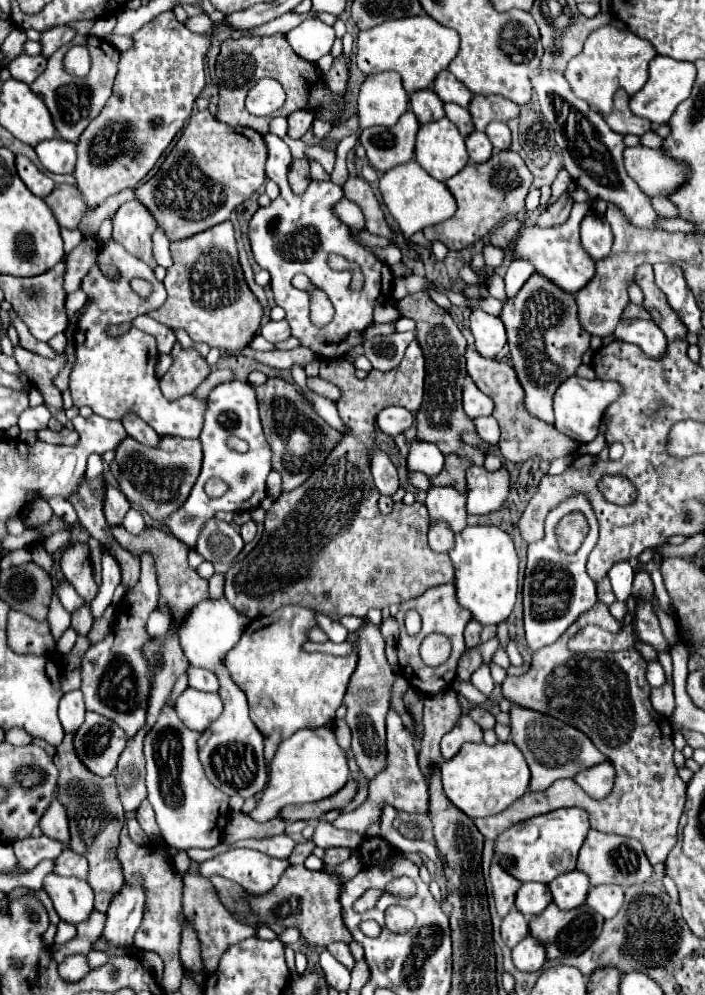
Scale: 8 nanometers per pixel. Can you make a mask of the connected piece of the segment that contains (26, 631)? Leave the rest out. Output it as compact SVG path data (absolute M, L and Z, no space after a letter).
M10 611L6 633L8 633L8 647L14 653L50 655L54 649L54 639L48 623L38 623L26 613Z

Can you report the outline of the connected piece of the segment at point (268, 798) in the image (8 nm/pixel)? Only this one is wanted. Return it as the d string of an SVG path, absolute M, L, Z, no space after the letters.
M330 725L316 727L316 729L298 729L292 737L284 739L270 765L270 779L258 801L256 809L250 813L252 819L264 823L272 817L280 815L280 809L286 805L302 805L326 799L340 791L348 781L348 763L344 751L338 747L334 739L334 729Z

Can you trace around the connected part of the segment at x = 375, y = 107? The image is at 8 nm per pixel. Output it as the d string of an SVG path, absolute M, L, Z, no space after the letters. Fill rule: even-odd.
M384 71L368 75L360 85L358 95L358 119L360 129L382 125L396 125L398 117L408 111L408 93L402 87L402 79L396 71Z

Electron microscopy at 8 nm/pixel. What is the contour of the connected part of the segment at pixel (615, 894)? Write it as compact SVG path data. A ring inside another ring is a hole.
M598 885L590 887L586 905L592 907L596 913L600 913L604 919L612 919L622 907L622 901L624 901L624 891L620 885Z

